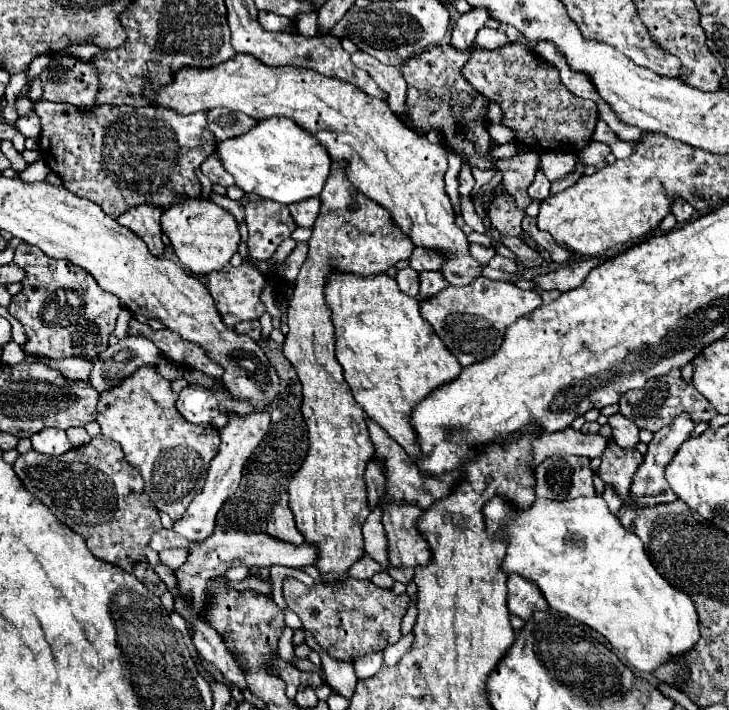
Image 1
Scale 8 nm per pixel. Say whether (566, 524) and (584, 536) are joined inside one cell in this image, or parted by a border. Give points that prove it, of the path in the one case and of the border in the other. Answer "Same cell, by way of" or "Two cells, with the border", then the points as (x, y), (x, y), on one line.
Same cell, by way of (584, 533)

